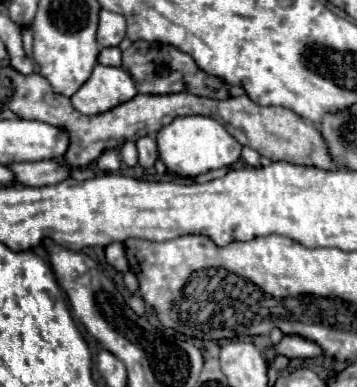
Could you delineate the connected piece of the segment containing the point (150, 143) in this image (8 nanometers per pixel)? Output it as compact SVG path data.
M143 136L137 140L137 150L139 150L139 164L143 168L151 168L155 164L155 160L159 158L157 152L157 140L151 136Z

